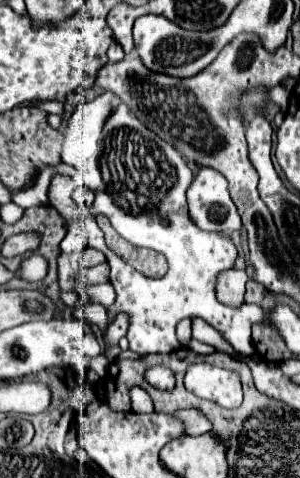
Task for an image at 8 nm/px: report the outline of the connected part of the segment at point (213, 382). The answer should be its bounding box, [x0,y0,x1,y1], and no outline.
[184,365,242,409]

